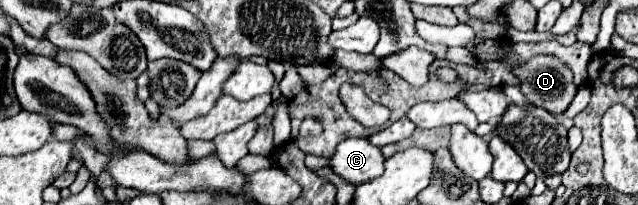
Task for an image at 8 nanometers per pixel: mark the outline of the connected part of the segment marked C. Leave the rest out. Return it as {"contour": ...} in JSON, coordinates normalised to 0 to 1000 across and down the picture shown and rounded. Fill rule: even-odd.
{"contour":[[[545,673],[530,702],[514,810],[536,878],[561,907],[602,839],[602,761],[574,673]]]}

